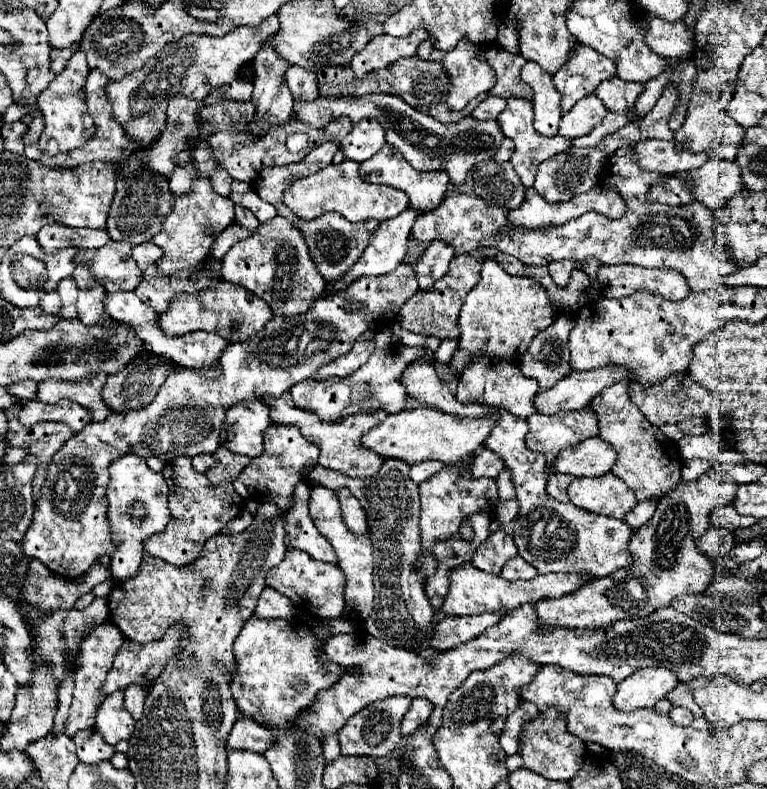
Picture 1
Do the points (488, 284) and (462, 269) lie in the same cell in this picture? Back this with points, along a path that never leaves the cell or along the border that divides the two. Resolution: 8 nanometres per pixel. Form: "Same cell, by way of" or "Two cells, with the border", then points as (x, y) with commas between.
Two cells, with the border (457, 340), (458, 316), (467, 293), (477, 285), (480, 279), (482, 258)

